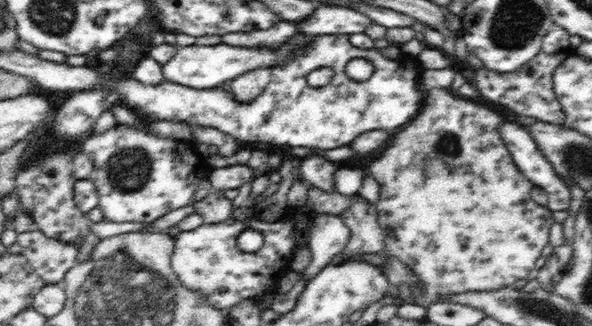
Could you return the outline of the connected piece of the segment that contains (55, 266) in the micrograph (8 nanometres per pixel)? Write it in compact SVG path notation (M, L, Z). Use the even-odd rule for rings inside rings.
M31 229L17 235L17 243L23 248L31 268L49 285L62 284L65 273L75 267L79 245L47 237L42 231Z

